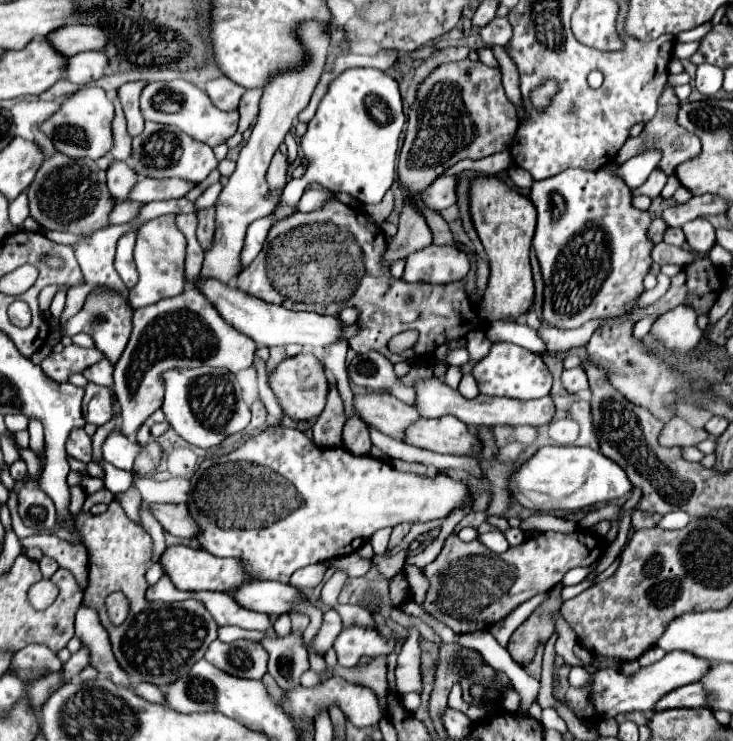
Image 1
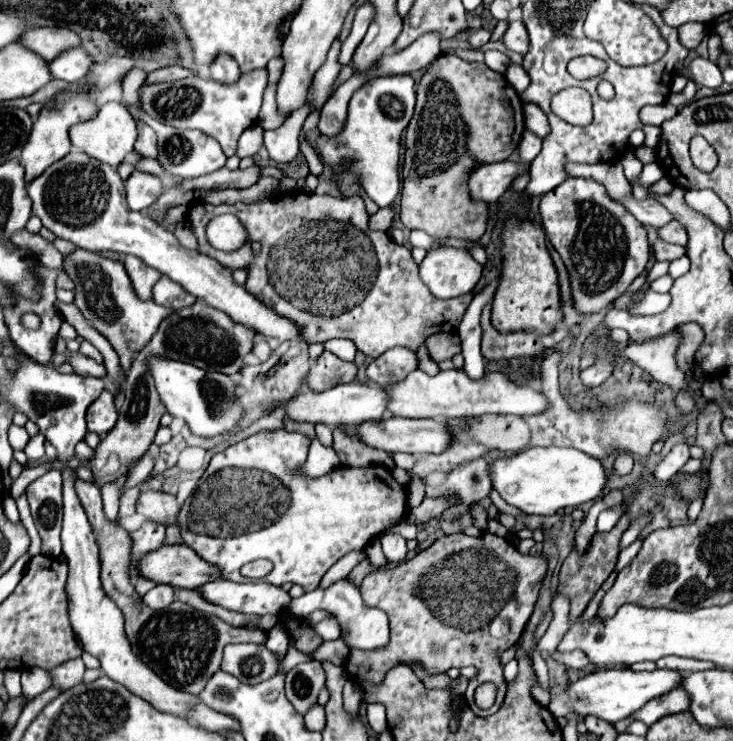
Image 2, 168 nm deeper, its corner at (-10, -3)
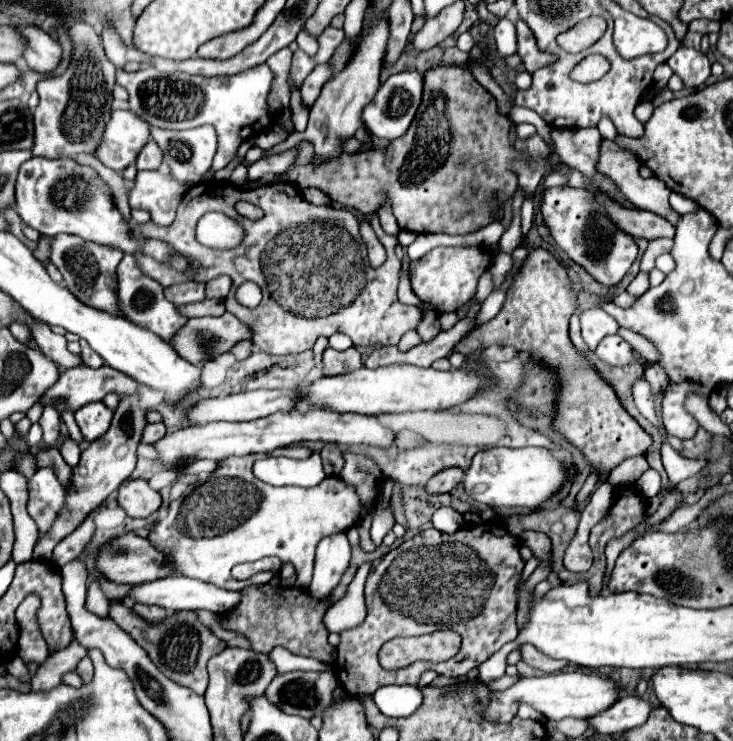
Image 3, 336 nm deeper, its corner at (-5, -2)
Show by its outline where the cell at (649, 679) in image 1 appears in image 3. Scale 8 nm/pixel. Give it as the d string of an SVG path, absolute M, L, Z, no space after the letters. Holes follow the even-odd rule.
M557 672L545 674L539 678L519 678L511 688L497 690L489 696L489 706L483 710L483 718L491 722L511 722L517 716L517 708L521 702L535 708L541 716L549 720L561 718L591 718L603 710L607 710L613 702L619 700L619 686L607 678L591 676L583 672Z

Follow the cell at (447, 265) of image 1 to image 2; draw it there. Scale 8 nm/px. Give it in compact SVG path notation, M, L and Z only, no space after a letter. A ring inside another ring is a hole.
M444 247L428 251L420 263L420 279L438 299L452 299L470 293L482 277L482 265L466 249Z

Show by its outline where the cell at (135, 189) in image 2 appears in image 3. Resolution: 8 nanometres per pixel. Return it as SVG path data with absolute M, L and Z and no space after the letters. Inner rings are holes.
M139 172L129 192L129 206L147 210L155 224L169 226L175 220L175 210L185 192L187 186L173 176L161 172Z

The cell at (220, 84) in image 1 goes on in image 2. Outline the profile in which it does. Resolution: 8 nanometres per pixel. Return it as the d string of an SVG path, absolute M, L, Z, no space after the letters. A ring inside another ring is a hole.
M220 55L210 67L210 77L222 85L234 85L240 79L240 69L232 57Z

